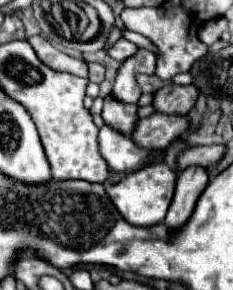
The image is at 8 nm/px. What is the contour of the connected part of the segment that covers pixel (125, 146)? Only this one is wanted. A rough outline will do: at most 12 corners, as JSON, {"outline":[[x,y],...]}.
{"outline":[[105,124],[99,152],[111,170],[135,172],[157,151]]}

